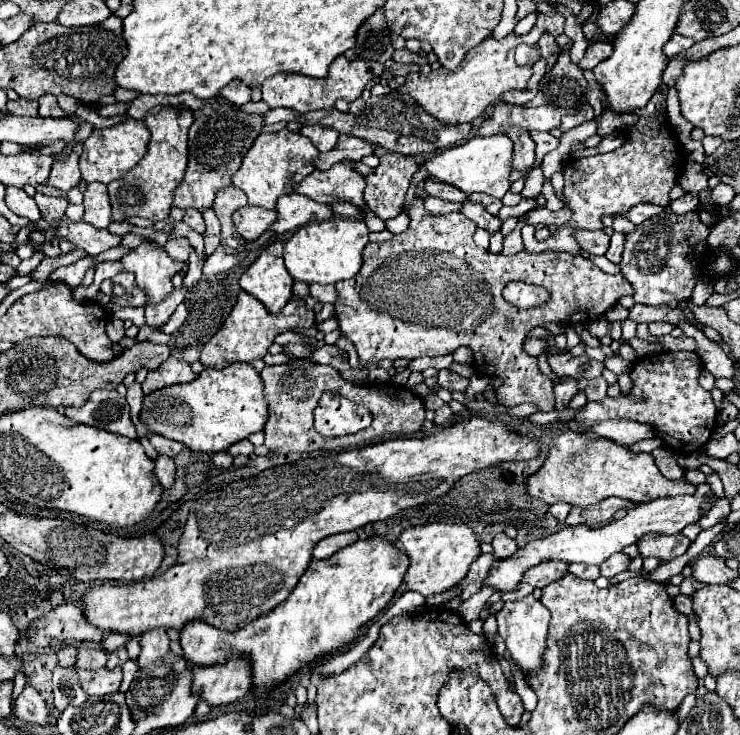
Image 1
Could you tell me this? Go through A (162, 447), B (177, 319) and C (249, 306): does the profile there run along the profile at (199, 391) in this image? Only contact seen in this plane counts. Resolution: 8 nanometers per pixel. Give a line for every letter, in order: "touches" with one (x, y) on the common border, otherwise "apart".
A: touches (169, 438)
B: apart
C: touches (227, 365)

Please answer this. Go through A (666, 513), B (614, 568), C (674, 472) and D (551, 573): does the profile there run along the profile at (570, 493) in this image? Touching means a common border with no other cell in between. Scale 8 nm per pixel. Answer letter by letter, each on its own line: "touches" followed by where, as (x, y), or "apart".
A: touches (669, 496)
B: apart
C: touches (660, 470)
D: apart

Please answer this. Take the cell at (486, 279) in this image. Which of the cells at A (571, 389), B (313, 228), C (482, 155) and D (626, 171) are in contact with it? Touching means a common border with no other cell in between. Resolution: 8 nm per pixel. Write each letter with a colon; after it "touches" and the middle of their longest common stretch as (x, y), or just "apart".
A: touches (553, 396)
B: touches (358, 270)
C: apart
D: touches (551, 249)

